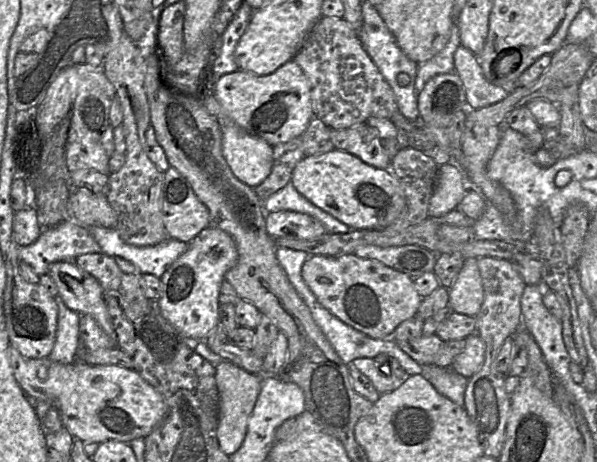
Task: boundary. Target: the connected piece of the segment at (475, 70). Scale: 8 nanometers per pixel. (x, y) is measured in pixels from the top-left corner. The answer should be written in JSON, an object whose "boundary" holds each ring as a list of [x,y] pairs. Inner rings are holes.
{"boundary":[[[460,45],[454,54],[455,72],[461,78],[469,110],[484,108],[504,100],[511,88],[496,86],[484,76],[479,56]]]}

